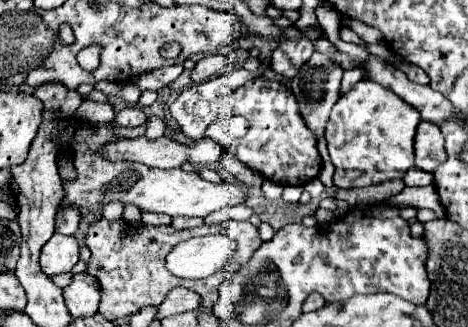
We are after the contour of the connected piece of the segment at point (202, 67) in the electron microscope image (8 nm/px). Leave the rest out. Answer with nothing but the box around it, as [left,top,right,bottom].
[192,54,228,82]

